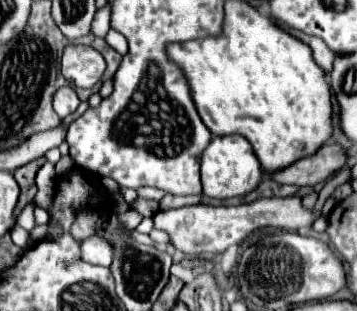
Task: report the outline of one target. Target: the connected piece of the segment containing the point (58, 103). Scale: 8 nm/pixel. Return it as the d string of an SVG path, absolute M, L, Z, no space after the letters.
M64 86L54 94L54 110L60 118L66 118L68 114L72 114L78 108L78 104L80 100L70 86Z

